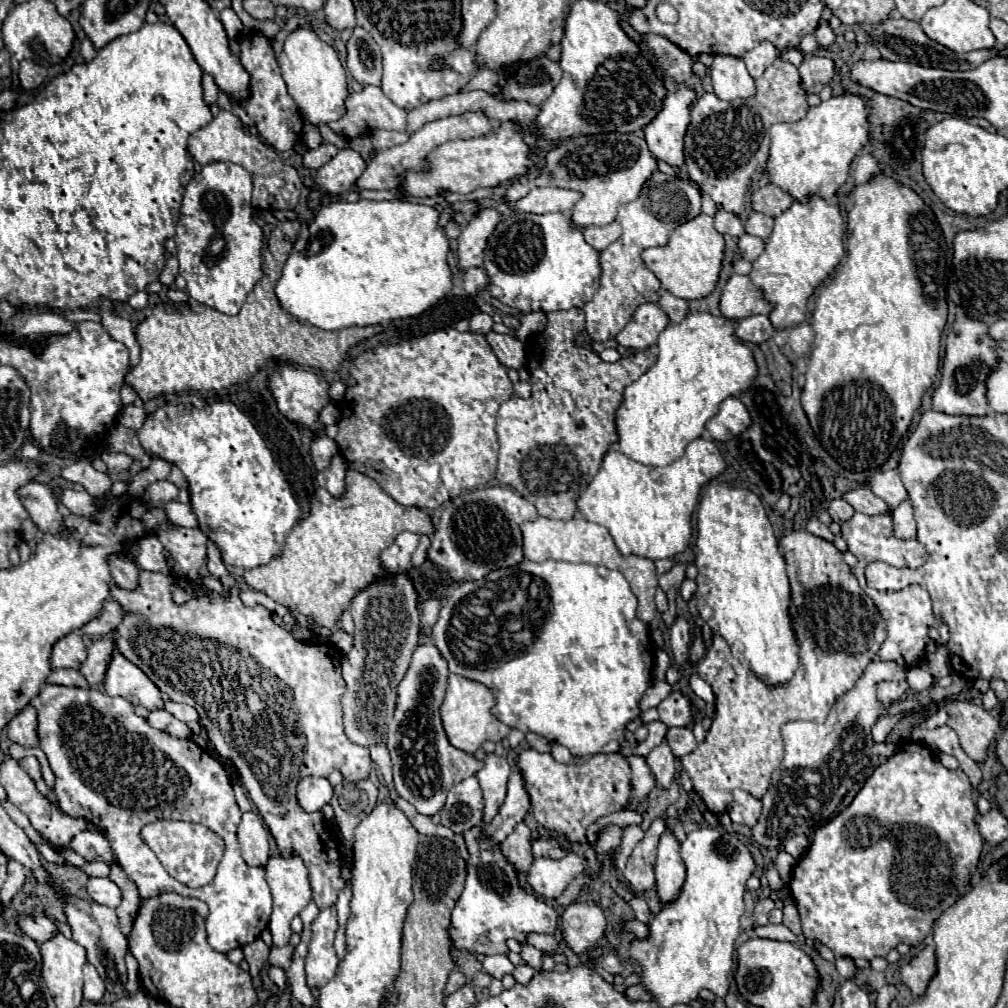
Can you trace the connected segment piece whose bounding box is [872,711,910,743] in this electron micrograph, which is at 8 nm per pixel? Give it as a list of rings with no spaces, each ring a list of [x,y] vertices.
[[[904,711],[904,713],[898,713],[898,715],[894,715],[894,717],[880,717],[878,719],[878,723],[874,725],[874,729],[872,729],[872,735],[874,735],[874,741],[876,743],[884,743],[884,739],[886,739],[886,735],[894,729],[894,725],[904,717],[904,715],[908,715],[910,711]]]

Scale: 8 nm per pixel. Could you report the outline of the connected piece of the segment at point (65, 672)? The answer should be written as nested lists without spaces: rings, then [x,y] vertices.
[[[52,669],[50,677],[46,679],[48,683],[56,685],[72,685],[72,687],[86,687],[88,681],[84,681],[84,675],[78,669]]]

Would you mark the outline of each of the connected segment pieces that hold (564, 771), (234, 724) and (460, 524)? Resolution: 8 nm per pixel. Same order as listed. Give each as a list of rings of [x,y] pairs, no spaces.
[[[526,749],[518,755],[518,767],[524,775],[536,821],[544,829],[562,835],[568,843],[588,843],[588,827],[604,815],[622,811],[632,797],[630,765],[622,753],[592,755],[584,763],[568,765],[558,763],[550,753]]]
[[[140,571],[140,585],[136,591],[120,587],[110,589],[110,597],[126,611],[124,621],[112,633],[116,651],[138,665],[172,701],[188,703],[198,711],[200,721],[220,757],[226,757],[236,765],[240,779],[276,839],[282,857],[298,855],[304,861],[312,885],[312,899],[318,909],[326,909],[336,903],[338,893],[348,885],[348,881],[340,875],[342,855],[338,843],[330,837],[324,825],[322,813],[306,813],[300,809],[298,801],[292,801],[292,791],[302,777],[328,777],[334,769],[340,769],[346,781],[370,777],[372,759],[368,749],[354,745],[344,735],[340,699],[346,685],[340,675],[340,667],[336,665],[338,655],[334,655],[328,645],[296,641],[284,627],[272,621],[272,613],[262,605],[246,607],[240,597],[230,595],[230,599],[224,599],[218,593],[176,605],[172,601],[174,587],[174,577]]]
[[[484,487],[478,491],[468,491],[454,497],[448,507],[444,507],[428,547],[428,559],[456,581],[476,581],[486,577],[492,569],[518,565],[524,561],[520,525],[524,521],[534,521],[536,517],[536,507],[512,489]]]

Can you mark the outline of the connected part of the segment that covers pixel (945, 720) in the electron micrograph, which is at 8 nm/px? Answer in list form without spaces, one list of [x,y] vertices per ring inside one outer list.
[[[968,701],[940,703],[936,713],[932,713],[924,725],[926,727],[936,727],[936,725],[952,727],[960,737],[962,749],[976,763],[986,761],[986,751],[988,751],[996,731],[1000,729],[1000,723],[984,707],[978,707]]]

